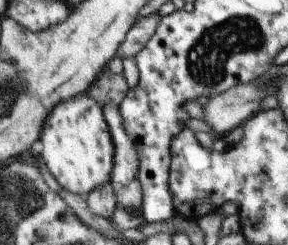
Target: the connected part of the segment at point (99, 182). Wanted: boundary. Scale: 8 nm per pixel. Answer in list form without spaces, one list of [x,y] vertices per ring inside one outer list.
[[[86,93],[57,104],[42,125],[40,161],[62,189],[85,197],[110,180],[114,147],[100,105]]]

